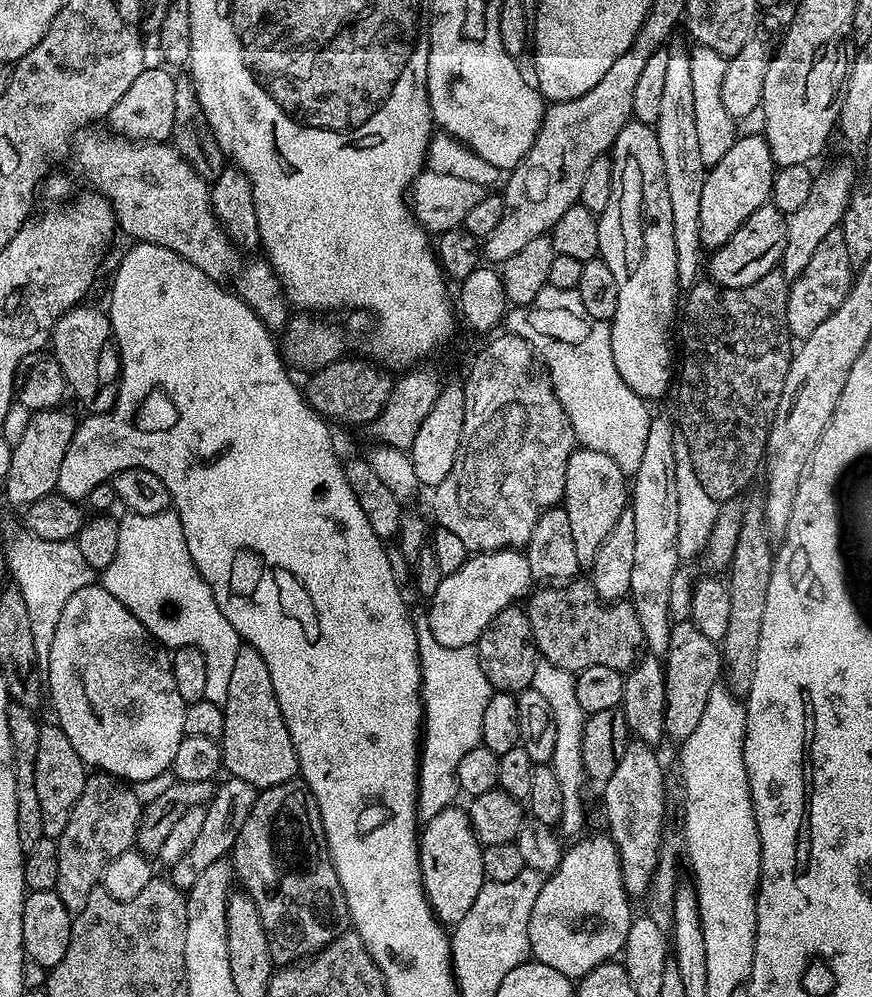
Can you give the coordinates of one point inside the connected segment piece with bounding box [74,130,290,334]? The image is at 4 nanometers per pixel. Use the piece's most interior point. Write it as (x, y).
(155, 196)

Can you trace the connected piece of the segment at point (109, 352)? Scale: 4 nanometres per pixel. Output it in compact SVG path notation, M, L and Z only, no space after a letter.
M77 306L62 314L52 331L50 351L52 357L62 366L62 374L67 382L71 395L80 399L80 404L89 413L109 412L120 393L120 351L116 349L116 336L112 332L112 323L107 311L96 308Z

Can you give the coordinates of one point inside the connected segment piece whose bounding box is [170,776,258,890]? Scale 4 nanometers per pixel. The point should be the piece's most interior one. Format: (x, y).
(231, 802)

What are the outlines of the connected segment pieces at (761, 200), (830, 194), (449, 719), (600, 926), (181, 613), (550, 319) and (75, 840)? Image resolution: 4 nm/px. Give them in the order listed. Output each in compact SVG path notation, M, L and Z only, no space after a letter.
M756 134L741 135L734 146L726 150L725 156L707 169L702 186L702 207L698 213L700 243L705 249L715 250L730 242L734 230L738 230L758 206L769 203L777 167L767 140Z
M836 164L833 168L828 168L824 173L817 175L812 182L810 195L799 210L794 210L794 214L787 216L786 226L786 250L782 250L782 258L778 265L784 277L789 282L798 278L802 270L810 262L810 257L814 255L814 249L822 243L822 238L830 234L830 230L841 227L850 212L852 194L856 176L852 173L852 168L848 164Z
M427 619L415 621L420 659L420 698L424 702L424 723L420 742L420 769L416 783L416 810L421 821L428 821L438 810L449 807L458 796L458 762L469 750L481 747L482 713L494 691L480 665L475 647L442 646L430 634Z
M588 836L569 847L562 862L545 879L538 898L534 898L534 910L530 910L528 927L528 951L537 964L545 964L550 970L569 978L579 978L590 974L594 966L615 961L623 953L626 934L634 919L632 904L628 901L628 892L624 889L626 873L620 865L620 856L616 852L616 843L611 836Z
M175 510L149 516L124 514L119 522L118 554L114 554L114 562L102 570L102 587L132 611L134 618L141 620L157 645L165 644L168 650L186 646L202 650L202 658L206 658L204 699L224 705L230 694L230 677L242 641L234 626L226 622L226 614L218 610L218 602L214 602L206 578L198 574L178 514Z
M547 287L540 291L534 302L513 307L506 317L506 328L511 335L521 336L542 361L548 375L552 377L552 391L566 410L577 441L583 447L606 454L606 458L614 458L614 462L618 462L618 470L625 474L636 473L642 463L642 453L646 450L646 436L650 434L652 416L646 401L634 394L626 382L622 382L622 374L618 374L618 366L614 366L609 321L590 318L580 297L572 292Z
M93 771L85 779L82 798L74 806L74 814L70 814L70 822L66 830L58 838L61 853L80 856L85 852L88 856L104 856L111 858L123 852L133 851L140 825L142 805L135 787L119 776L110 776L106 772Z

